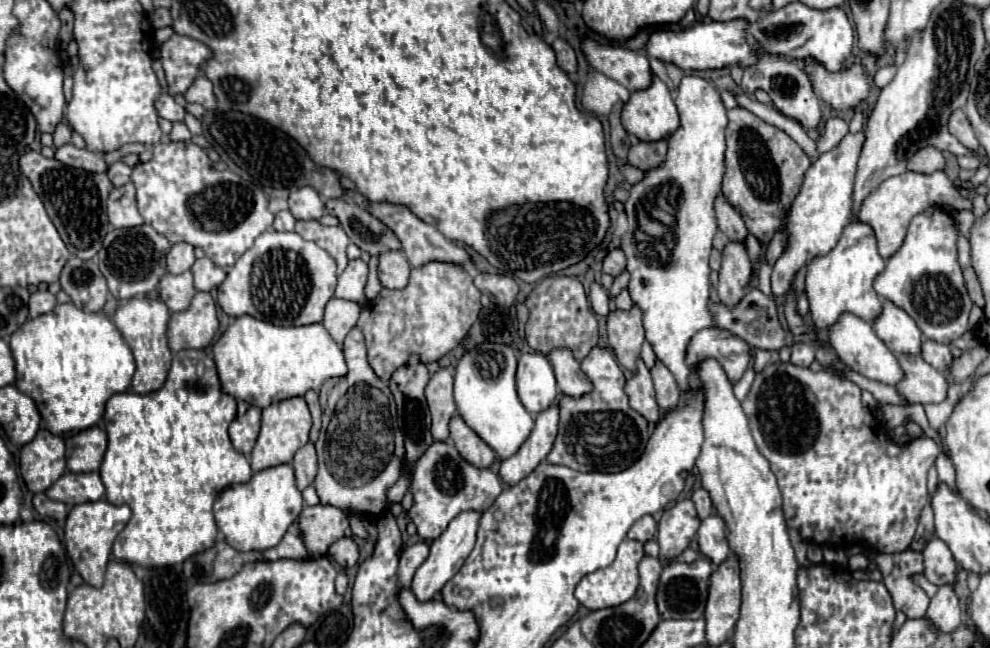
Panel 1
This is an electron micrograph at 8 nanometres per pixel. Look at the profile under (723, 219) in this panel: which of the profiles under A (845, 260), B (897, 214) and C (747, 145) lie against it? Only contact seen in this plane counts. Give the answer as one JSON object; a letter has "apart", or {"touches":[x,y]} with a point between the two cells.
{"A":"apart","B":"apart","C":{"touches":[736,210]}}

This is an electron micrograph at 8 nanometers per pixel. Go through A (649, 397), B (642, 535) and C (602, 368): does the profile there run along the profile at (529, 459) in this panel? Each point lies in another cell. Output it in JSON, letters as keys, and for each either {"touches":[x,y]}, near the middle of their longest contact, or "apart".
{"A":"apart","B":"apart","C":{"touches":[556,433]}}

